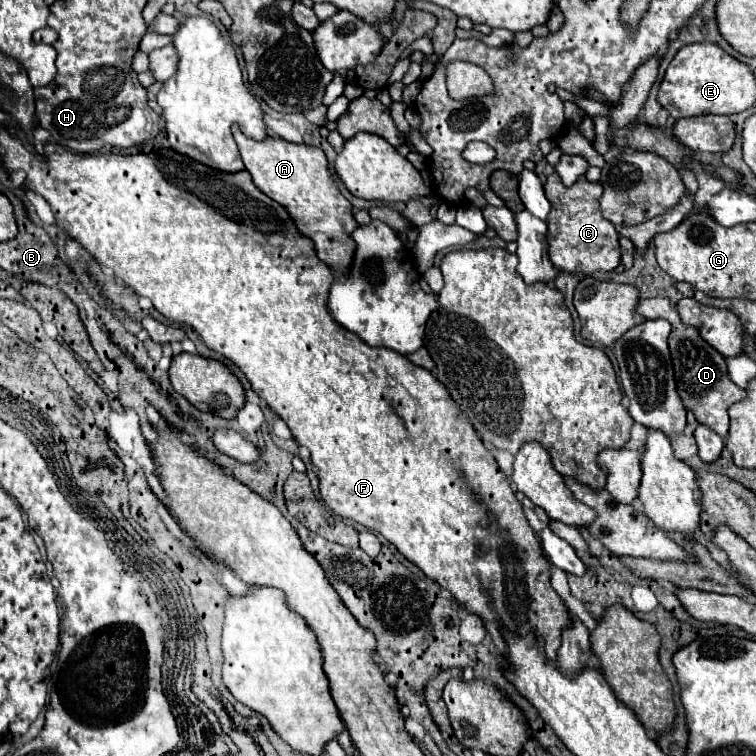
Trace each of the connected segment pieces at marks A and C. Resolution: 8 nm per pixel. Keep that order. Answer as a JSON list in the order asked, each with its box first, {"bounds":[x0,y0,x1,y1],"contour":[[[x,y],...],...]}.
[{"bounds":[231,124,357,274],"contour":[[[233,124],[231,130],[239,146],[245,170],[253,178],[253,184],[259,186],[259,190],[265,192],[269,198],[273,198],[275,202],[283,204],[289,210],[297,228],[315,242],[317,256],[327,266],[331,266],[337,274],[347,274],[347,268],[355,252],[355,242],[351,240],[349,234],[357,228],[357,222],[353,218],[351,204],[337,190],[335,180],[329,174],[323,150],[319,146],[295,144],[273,136],[253,140],[247,138],[237,124]]]},{"bounds":[545,176,621,274],"contour":[[[581,176],[573,186],[563,186],[557,180],[547,178],[545,182],[545,194],[549,202],[553,204],[551,216],[547,218],[549,232],[549,258],[555,264],[557,270],[573,274],[575,270],[581,270],[585,274],[593,272],[611,272],[621,262],[621,250],[619,250],[619,236],[615,232],[615,226],[601,216],[599,198],[601,198],[601,184],[589,182],[585,176]]]}]

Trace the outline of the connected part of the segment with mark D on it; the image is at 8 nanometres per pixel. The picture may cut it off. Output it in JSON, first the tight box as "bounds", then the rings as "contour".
{"bounds":[637,298,745,436],"contour":[[[651,298],[651,300],[641,300],[637,306],[637,312],[645,316],[647,320],[657,320],[665,318],[671,322],[671,360],[673,360],[673,370],[675,370],[675,382],[677,382],[677,392],[679,398],[685,406],[685,410],[691,410],[697,418],[697,422],[709,426],[715,430],[719,436],[727,436],[729,430],[729,416],[727,408],[735,402],[739,402],[745,396],[745,390],[741,390],[737,384],[731,382],[727,374],[727,364],[725,358],[709,346],[697,332],[697,328],[683,324],[679,312],[667,298]]]}

